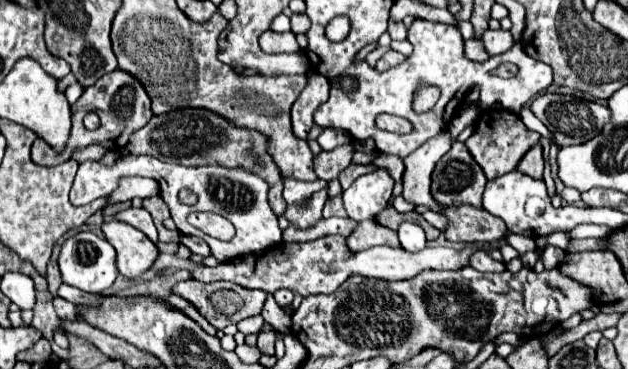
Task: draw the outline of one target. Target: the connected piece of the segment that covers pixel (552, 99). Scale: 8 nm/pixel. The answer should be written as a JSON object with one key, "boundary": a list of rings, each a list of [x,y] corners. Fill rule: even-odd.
{"boundary":[[[549,91],[533,99],[531,111],[553,133],[553,141],[559,147],[577,145],[577,143],[585,143],[593,139],[603,129],[603,125],[611,119],[611,111],[605,105],[599,105],[595,101],[585,101],[573,95],[559,95],[559,93],[549,93]]]}

